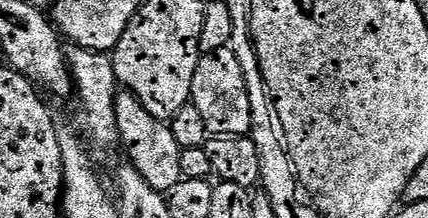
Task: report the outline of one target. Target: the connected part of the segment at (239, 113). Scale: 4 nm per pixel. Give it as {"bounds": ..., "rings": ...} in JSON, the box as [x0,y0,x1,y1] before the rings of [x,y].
{"bounds":[190,46,251,138],"rings":[[[231,46],[201,55],[198,66],[194,70],[190,102],[202,114],[205,130],[213,137],[239,138],[251,133],[250,94],[246,90],[246,78],[242,74],[242,66],[238,63],[238,58]]]}

